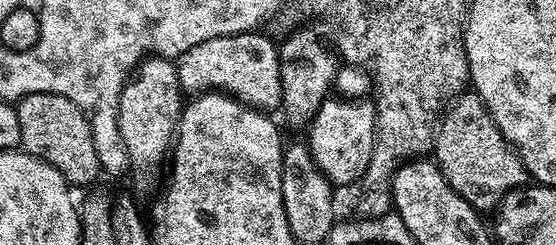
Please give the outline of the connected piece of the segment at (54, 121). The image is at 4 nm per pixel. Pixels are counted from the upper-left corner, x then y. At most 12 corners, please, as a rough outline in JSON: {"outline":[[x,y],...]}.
{"outline":[[61,95],[16,103],[20,147],[73,188],[101,178],[82,109]]}

